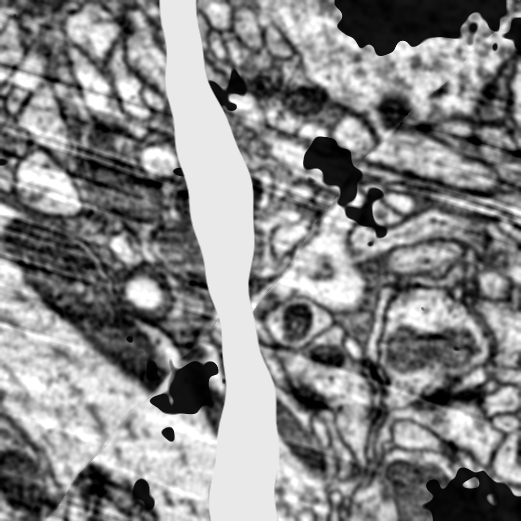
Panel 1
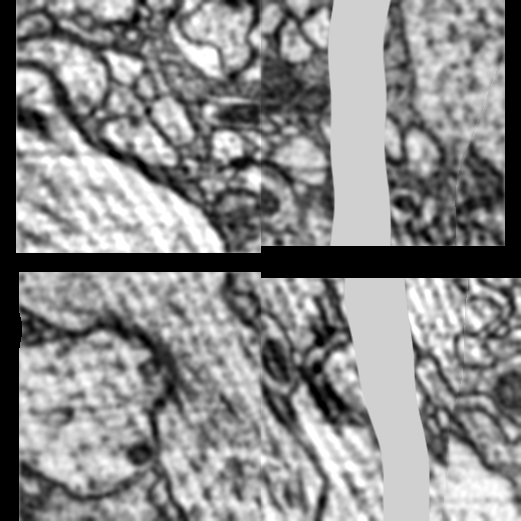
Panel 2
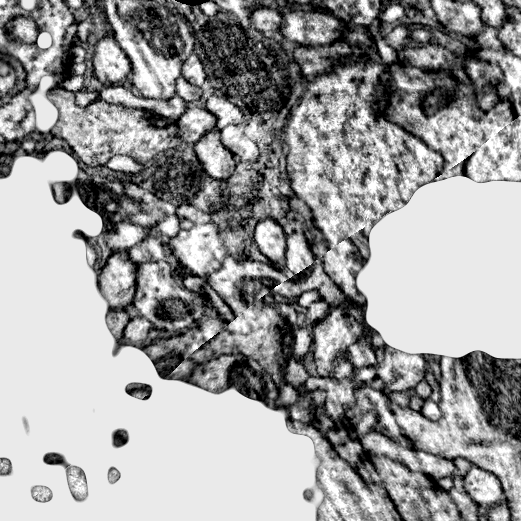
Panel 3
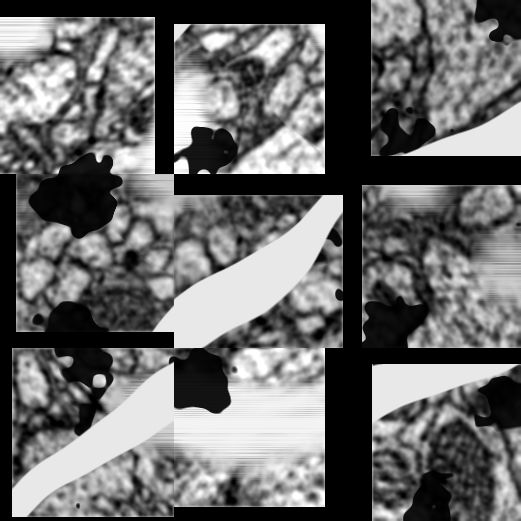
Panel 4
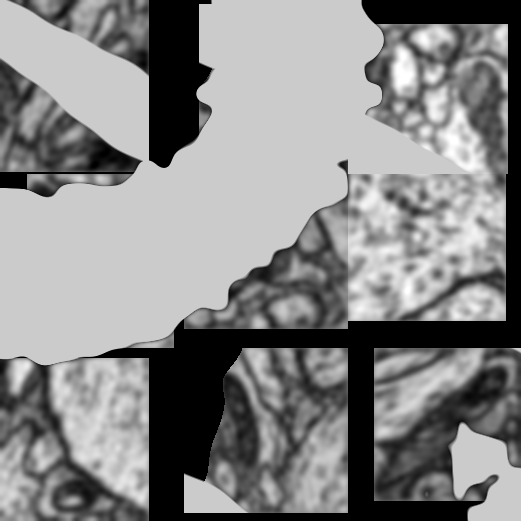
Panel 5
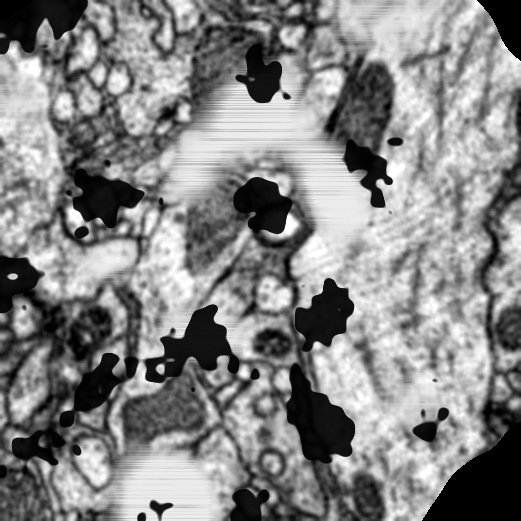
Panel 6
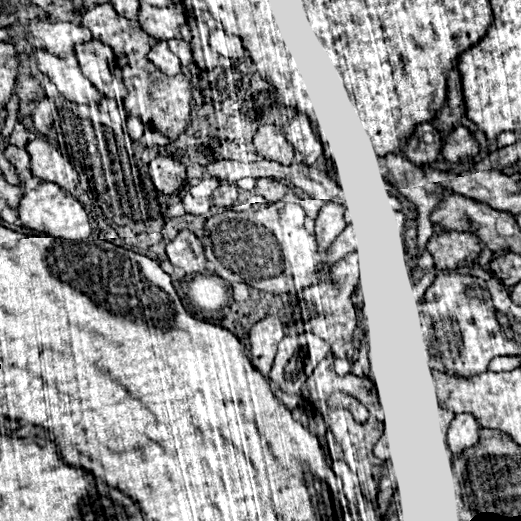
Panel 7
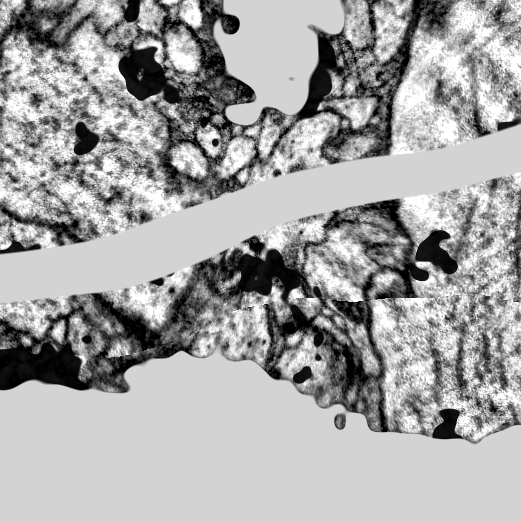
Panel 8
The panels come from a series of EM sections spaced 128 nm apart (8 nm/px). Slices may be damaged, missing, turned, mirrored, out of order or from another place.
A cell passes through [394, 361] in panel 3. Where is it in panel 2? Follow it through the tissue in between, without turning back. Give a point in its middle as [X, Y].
[431, 311]

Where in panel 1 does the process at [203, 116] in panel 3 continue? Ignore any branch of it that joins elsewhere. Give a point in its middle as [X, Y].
[217, 46]

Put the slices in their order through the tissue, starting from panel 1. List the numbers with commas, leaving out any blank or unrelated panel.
1, 7, 6, 5, 8, 2, 4, 3

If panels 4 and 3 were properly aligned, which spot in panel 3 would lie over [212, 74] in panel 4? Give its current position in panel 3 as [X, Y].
[127, 232]

